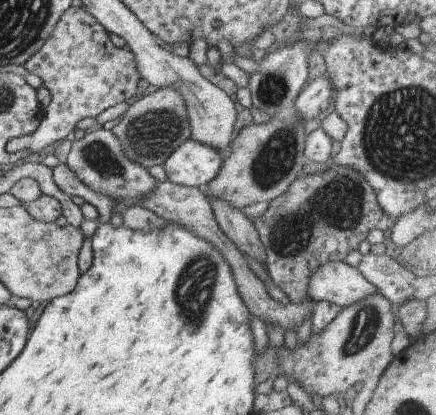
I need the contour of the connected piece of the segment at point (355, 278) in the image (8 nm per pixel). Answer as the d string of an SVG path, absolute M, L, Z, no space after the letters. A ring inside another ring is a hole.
M330 259L311 273L307 293L311 300L335 303L338 308L345 309L378 291L353 266Z

